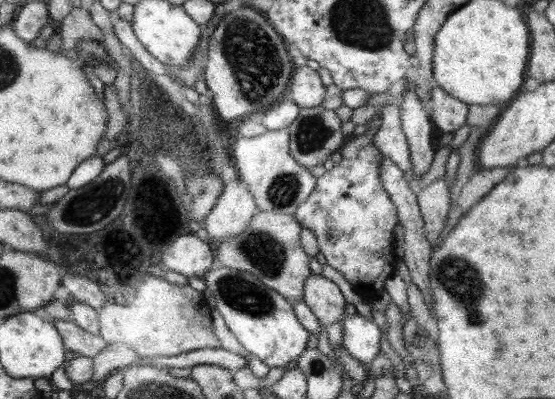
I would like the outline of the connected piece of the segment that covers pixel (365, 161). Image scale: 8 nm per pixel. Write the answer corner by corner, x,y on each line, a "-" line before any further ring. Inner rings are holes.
376,114
368,124
369,131
347,142
339,149
343,159
335,163
330,171
316,178
316,186
311,194
297,207
294,217
302,228
309,229
315,235
320,254
325,262
339,271
355,292
363,300
371,300
380,290
384,290
385,282
396,273
398,258
394,251
394,228
398,222
398,210
390,196
383,190
380,173
380,162
385,157
372,144
372,140
381,124
380,115

